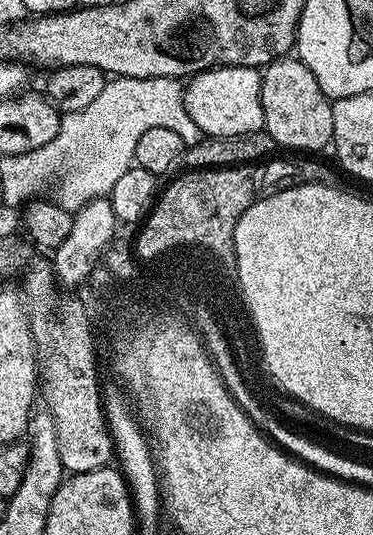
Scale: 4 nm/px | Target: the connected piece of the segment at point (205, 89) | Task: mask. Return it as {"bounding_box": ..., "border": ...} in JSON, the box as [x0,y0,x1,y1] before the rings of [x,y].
{"bounding_box":[185,65,265,137],"border":[[[248,65],[207,67],[185,82],[188,115],[192,115],[196,127],[208,137],[255,133],[265,123],[261,105],[262,78],[263,74],[257,68]]]}

